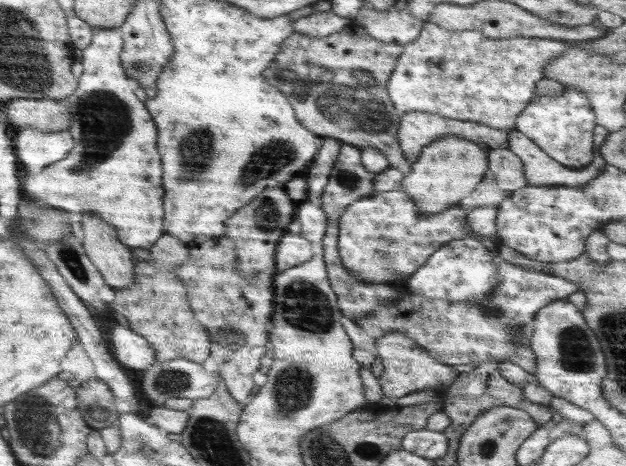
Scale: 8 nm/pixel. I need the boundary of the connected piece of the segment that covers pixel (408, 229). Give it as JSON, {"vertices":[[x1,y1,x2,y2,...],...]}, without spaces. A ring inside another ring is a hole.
{"vertices":[[396,188,394,190,391,190,390,192,380,192,372,194,372,196,361,198,360,200,357,200,357,202,354,202,353,204,350,204,344,210,344,213,340,216,340,220,338,221,338,252,339,256,341,258,342,266,344,266,346,272,349,272,352,276,354,275,364,275,364,282,372,282,376,284,380,283,386,283,389,284,390,279,392,277,398,276,398,273,400,273,400,276,403,276,403,280,406,282,410,276,412,276,412,273,414,271,418,270,426,261,428,258,430,258,430,255,433,252,436,252,441,246,444,246,447,242,450,242,451,240,456,240,460,238,464,238,466,236,472,236,474,238,478,237,486,237,486,236,476,236,468,226,466,226,466,218,465,214,463,212,463,209,460,205,457,205,456,207,451,207,450,209,447,209,445,212,442,212,438,215,424,215,423,213,419,212,419,209,414,205,414,202,412,198,406,194,406,192,402,192,399,188]]}

